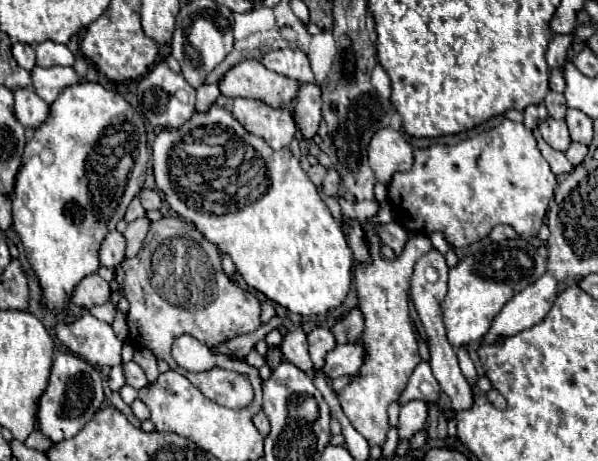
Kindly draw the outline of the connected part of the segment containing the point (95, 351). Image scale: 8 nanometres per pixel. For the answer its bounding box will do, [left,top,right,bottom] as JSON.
[53,313,123,367]

